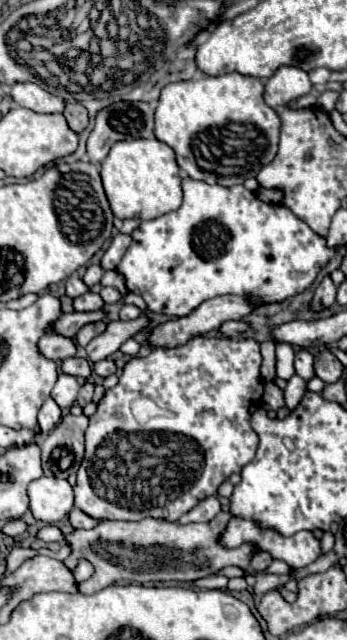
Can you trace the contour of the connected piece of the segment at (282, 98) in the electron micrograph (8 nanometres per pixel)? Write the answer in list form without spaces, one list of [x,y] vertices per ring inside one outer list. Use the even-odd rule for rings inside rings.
[[[280,67],[264,85],[264,101],[270,107],[288,105],[290,101],[312,91],[306,71],[298,67]]]

